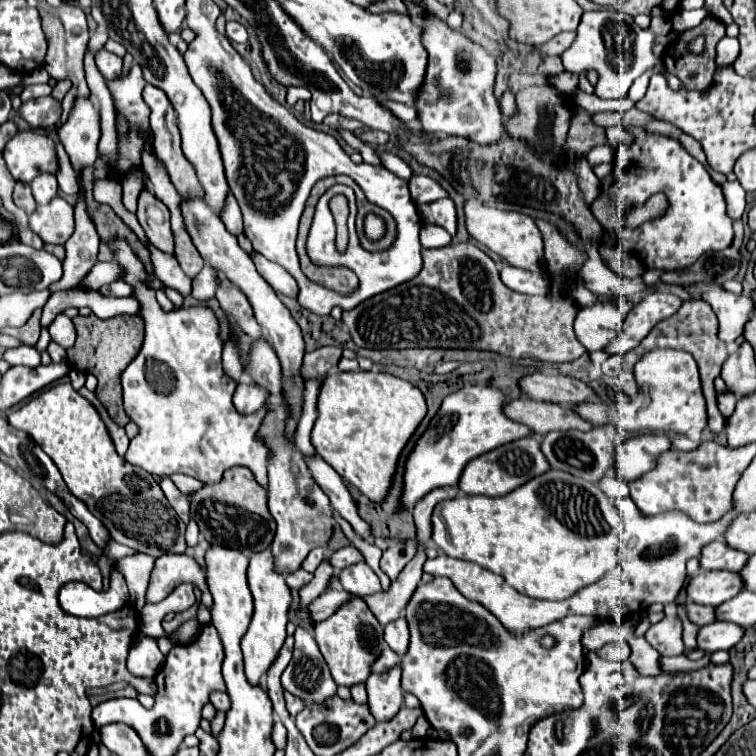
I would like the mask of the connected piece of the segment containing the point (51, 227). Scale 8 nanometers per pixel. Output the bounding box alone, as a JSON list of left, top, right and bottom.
[30,198,74,244]

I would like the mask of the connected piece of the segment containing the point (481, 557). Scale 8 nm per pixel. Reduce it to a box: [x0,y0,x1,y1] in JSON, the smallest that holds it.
[432,470,624,600]

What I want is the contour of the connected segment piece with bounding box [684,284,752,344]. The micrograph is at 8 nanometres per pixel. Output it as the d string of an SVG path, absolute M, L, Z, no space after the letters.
M690 284L684 286L692 296L708 302L718 316L718 337L726 344L732 344L744 332L744 324L752 312L752 300L748 296L730 294L720 284Z

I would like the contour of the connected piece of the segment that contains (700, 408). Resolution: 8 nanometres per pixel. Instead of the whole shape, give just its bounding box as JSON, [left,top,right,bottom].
[572,348,708,434]

